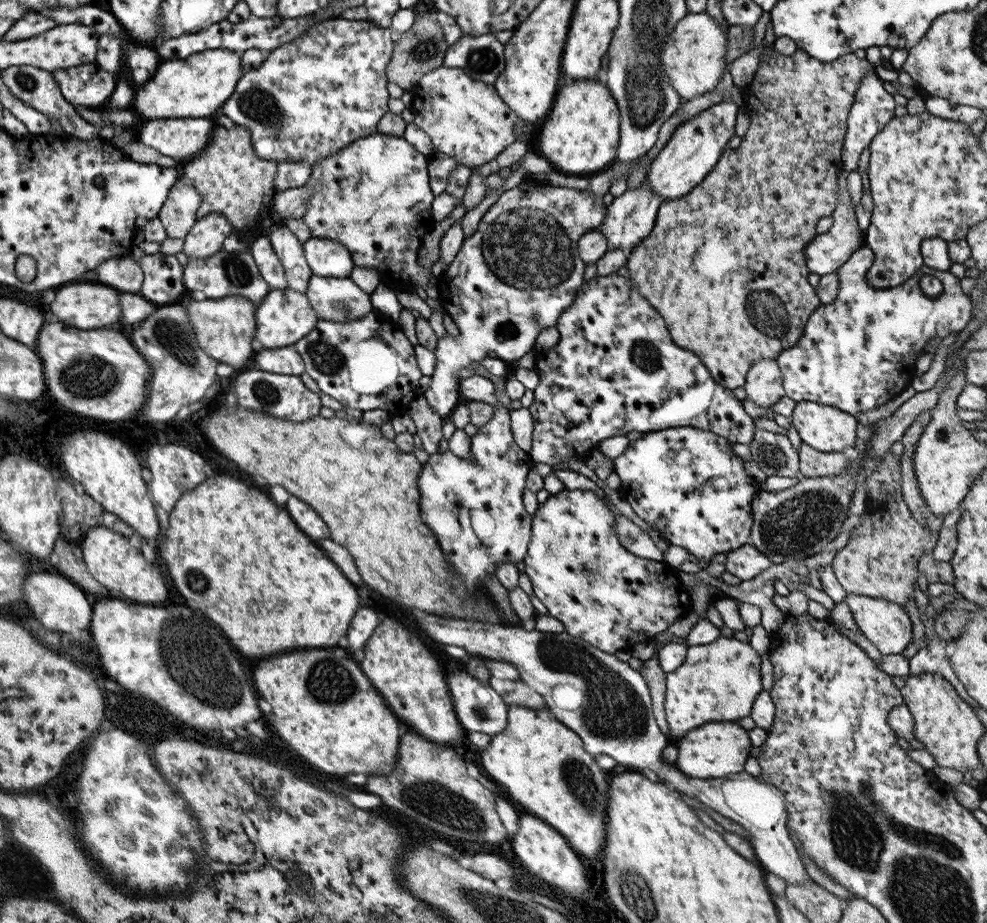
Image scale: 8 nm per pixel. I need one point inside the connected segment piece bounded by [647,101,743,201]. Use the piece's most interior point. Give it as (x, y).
(695, 147)

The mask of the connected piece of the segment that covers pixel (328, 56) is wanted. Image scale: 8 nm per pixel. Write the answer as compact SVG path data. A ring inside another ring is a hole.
M342 16L334 19L324 20L314 24L296 41L284 44L281 47L269 51L269 55L264 58L261 65L256 69L246 71L237 82L235 91L228 97L228 101L221 108L220 113L232 119L236 125L244 126L251 135L254 152L264 160L275 160L279 162L304 162L310 168L314 168L314 164L318 160L334 155L338 151L342 151L348 144L352 144L354 140L360 140L366 136L374 136L378 134L378 123L382 120L382 116L388 114L388 101L390 95L386 89L387 84L387 66L391 59L395 43L391 37L392 29L377 27L369 20L348 20Z

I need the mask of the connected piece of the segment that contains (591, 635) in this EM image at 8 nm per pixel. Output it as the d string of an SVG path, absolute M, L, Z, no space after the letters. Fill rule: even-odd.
M565 488L556 494L550 494L546 502L538 505L536 512L532 516L530 542L528 543L526 556L523 558L525 574L528 575L534 587L534 594L542 601L549 614L557 618L565 626L565 631L570 636L585 640L590 645L612 654L622 650L629 651L639 642L649 639L653 640L660 632L665 632L669 626L673 625L681 617L693 612L689 588L678 580L674 568L665 561L640 558L632 554L632 552L628 552L627 548L624 548L615 529L614 511L613 507L605 504L603 499L599 498L596 492L592 490L571 490Z

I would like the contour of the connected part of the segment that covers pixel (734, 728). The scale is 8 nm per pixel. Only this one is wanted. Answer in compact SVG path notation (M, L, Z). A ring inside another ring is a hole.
M737 722L707 723L692 729L686 736L679 738L678 762L674 764L678 770L693 779L726 778L728 774L745 772L745 762L750 756L750 738L746 729L741 728ZM694 760L694 762L692 762Z

